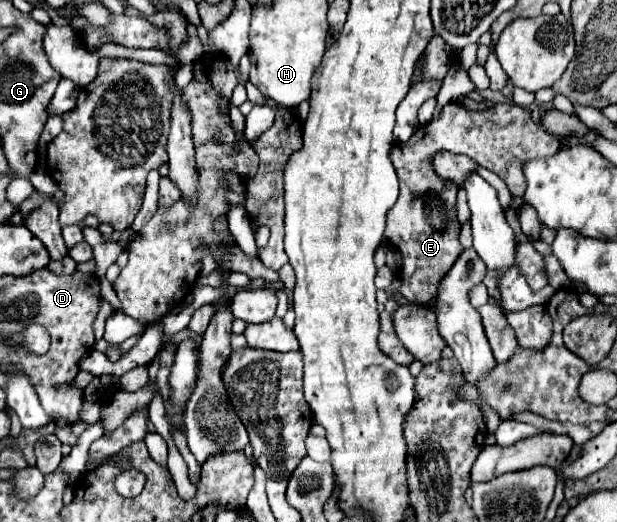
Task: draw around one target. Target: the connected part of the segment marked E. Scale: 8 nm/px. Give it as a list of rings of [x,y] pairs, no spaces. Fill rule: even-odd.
[[[457,102],[447,104],[441,110],[439,120],[431,122],[425,126],[425,132],[415,132],[407,140],[407,142],[397,142],[391,148],[391,162],[397,170],[399,182],[401,182],[401,192],[399,192],[399,200],[395,202],[395,206],[389,210],[387,214],[387,228],[385,228],[385,240],[399,248],[403,254],[403,266],[399,270],[401,274],[401,294],[407,302],[411,304],[429,304],[435,298],[437,292],[437,284],[443,278],[443,272],[447,272],[447,268],[451,268],[451,264],[457,260],[459,252],[463,252],[463,248],[459,246],[459,222],[457,222],[457,212],[455,212],[455,198],[457,198],[457,190],[459,186],[455,182],[447,182],[441,180],[435,170],[431,168],[429,160],[435,152],[439,150],[449,150],[453,154],[463,154],[472,158],[477,164],[485,166],[487,170],[495,170],[495,174],[507,184],[507,188],[511,190],[513,196],[523,196],[525,192],[525,172],[523,166],[529,160],[535,158],[547,158],[557,154],[561,148],[561,140],[555,138],[553,134],[545,132],[539,124],[535,124],[529,116],[529,112],[517,104],[495,104],[489,112],[469,112],[463,106],[459,106]]]

